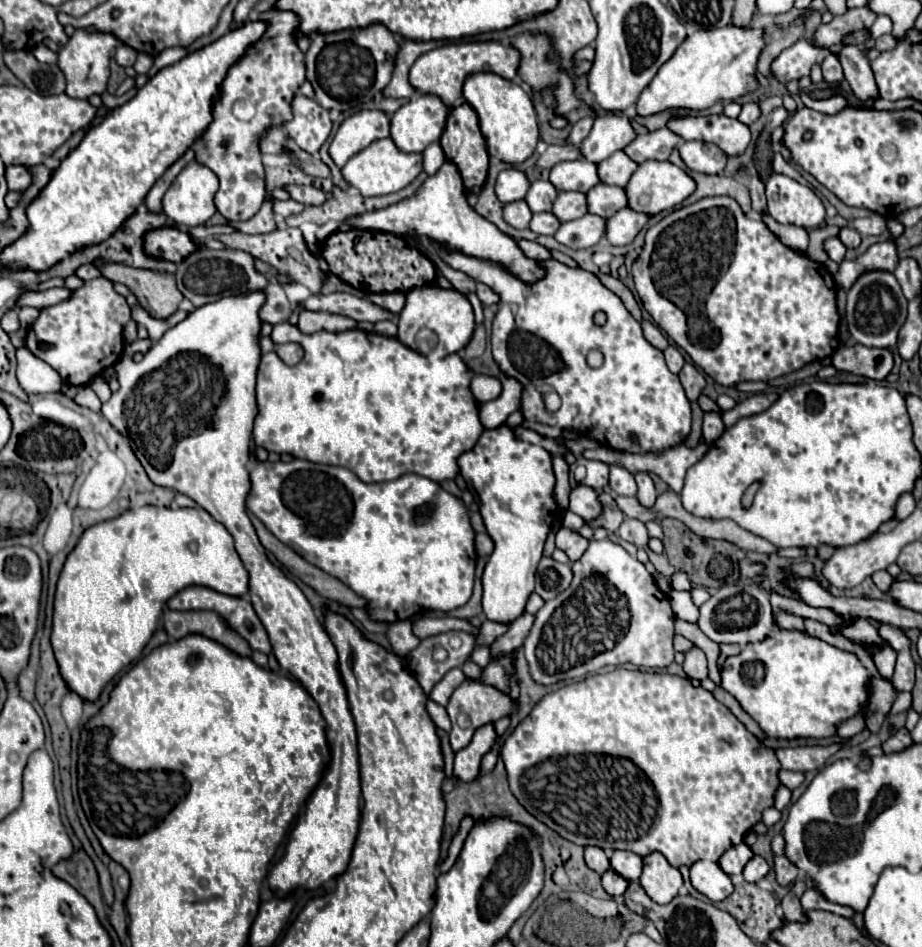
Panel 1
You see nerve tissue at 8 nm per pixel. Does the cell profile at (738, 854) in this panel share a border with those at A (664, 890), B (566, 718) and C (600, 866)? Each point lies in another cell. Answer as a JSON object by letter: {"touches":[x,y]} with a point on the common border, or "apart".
{"A":"apart","B":{"touches":[729,848]},"C":"apart"}

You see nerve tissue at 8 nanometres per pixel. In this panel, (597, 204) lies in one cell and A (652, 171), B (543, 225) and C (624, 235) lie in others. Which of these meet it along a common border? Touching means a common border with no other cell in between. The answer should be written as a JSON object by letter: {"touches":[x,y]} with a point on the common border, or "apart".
{"A":{"touches":[626,196]},"B":"apart","C":{"touches":[616,212]}}

